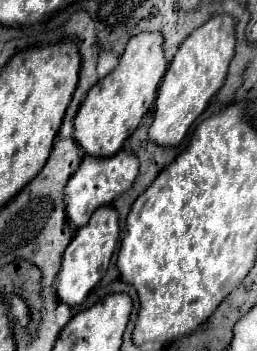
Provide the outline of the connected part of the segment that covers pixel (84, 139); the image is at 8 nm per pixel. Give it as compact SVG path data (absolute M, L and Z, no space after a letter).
M140 33L128 41L116 69L88 91L74 119L74 139L86 155L104 159L122 149L124 141L136 131L142 117L152 107L166 65L168 61L162 53L162 33Z

